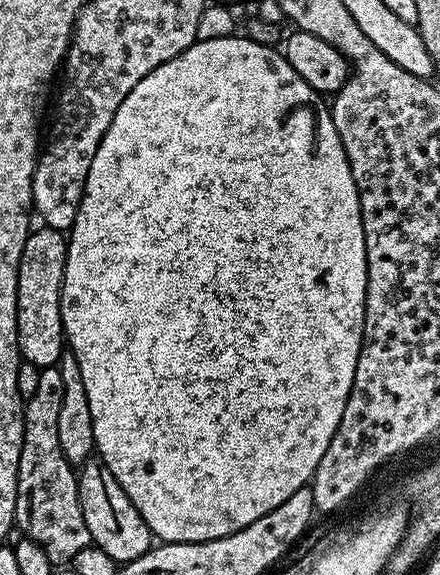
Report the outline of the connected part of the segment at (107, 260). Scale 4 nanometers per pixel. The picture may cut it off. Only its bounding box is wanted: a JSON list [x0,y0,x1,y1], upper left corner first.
[61,35,367,543]

